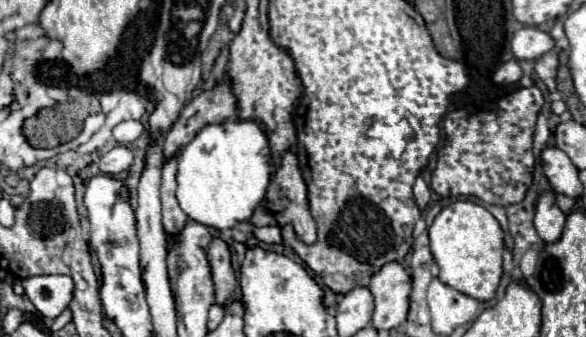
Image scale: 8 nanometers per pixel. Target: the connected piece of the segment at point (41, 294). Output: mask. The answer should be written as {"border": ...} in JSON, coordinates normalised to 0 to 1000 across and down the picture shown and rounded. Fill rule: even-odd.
{"border":[[[60,819],[36,837],[51,893],[78,944],[97,944],[121,890],[125,866],[121,819]]]}

